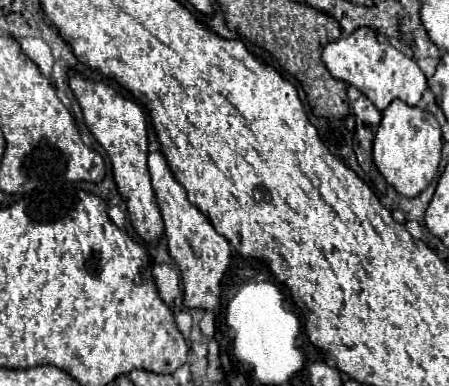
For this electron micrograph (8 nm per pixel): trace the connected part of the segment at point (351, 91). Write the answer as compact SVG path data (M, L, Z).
M354 86L348 88L348 102L352 106L352 112L356 118L360 118L364 124L368 126L378 126L380 124L380 112L376 110L376 106Z

